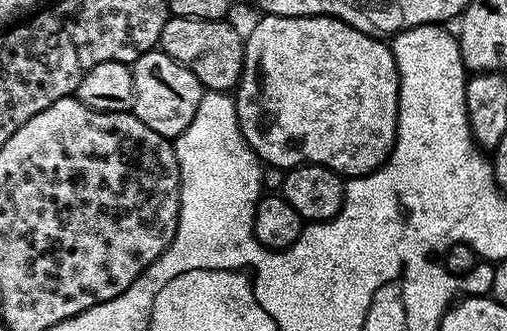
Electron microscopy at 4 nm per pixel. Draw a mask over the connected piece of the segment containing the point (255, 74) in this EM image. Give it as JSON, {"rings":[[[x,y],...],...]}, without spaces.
{"rings":[[[269,16],[259,17],[261,20],[244,36],[244,65],[240,82],[234,89],[236,113],[242,134],[253,152],[260,157],[265,165],[280,167],[285,170],[302,164],[321,164],[330,170],[339,172],[345,178],[367,176],[375,172],[387,161],[396,142],[396,115],[400,113],[400,75],[394,62],[391,47],[383,39],[366,34],[362,30],[354,30],[341,20],[332,16]]]}

